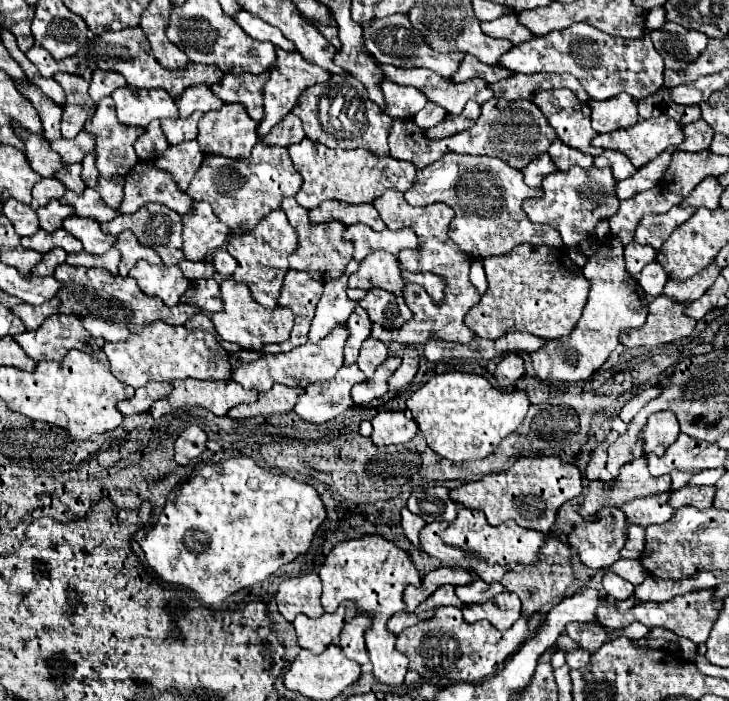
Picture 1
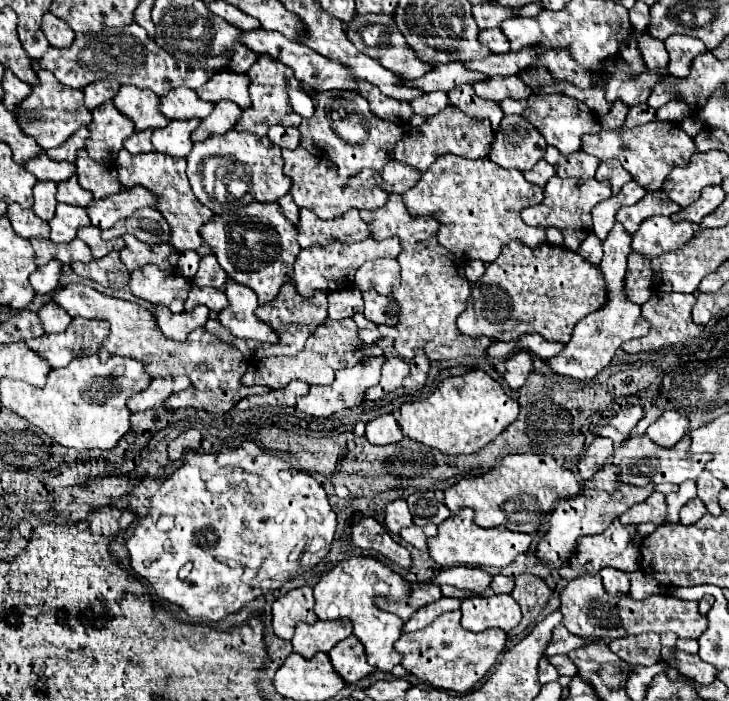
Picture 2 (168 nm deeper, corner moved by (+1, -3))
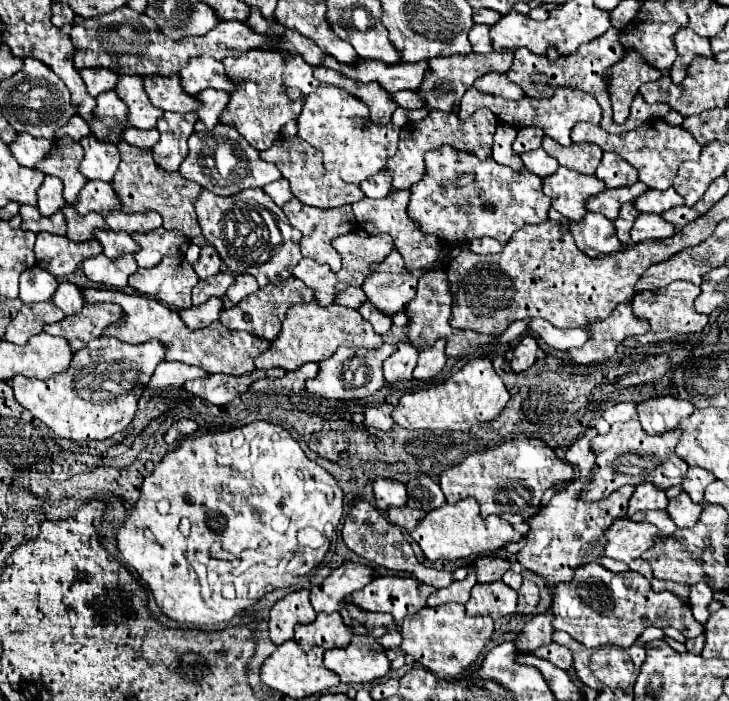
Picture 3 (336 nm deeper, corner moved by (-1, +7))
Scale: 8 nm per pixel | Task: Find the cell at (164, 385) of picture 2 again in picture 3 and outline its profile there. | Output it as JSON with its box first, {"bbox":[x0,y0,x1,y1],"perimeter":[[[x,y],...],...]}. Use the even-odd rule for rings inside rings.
{"bbox":[147,362,207,390],"perimeter":[[[161,362],[157,366],[157,370],[153,372],[153,378],[147,384],[147,388],[151,388],[151,390],[179,388],[179,386],[183,386],[183,382],[203,378],[203,376],[207,376],[207,372],[203,372],[197,366],[187,366],[181,362]]]}

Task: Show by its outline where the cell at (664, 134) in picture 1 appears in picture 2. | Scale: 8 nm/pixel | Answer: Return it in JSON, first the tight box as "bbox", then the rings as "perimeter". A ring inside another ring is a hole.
{"bbox":[581,122,695,192],"perimeter":[[[649,122],[649,124],[637,126],[637,128],[631,128],[631,130],[601,130],[597,134],[585,134],[581,138],[581,150],[597,156],[599,160],[619,160],[623,164],[623,168],[631,172],[633,180],[639,186],[643,186],[647,192],[655,192],[655,190],[661,190],[661,186],[673,166],[687,164],[689,156],[695,154],[695,144],[693,144],[693,138],[689,138],[675,122]]]}

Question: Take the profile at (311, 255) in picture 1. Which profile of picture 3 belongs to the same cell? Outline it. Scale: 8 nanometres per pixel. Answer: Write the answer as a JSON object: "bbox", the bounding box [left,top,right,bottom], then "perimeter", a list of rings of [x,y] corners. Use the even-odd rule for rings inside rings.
{"bbox":[263,178,293,206],"perimeter":[[[283,178],[279,182],[271,182],[271,184],[263,186],[263,190],[267,190],[267,194],[273,198],[273,202],[277,206],[285,206],[293,198],[293,194],[289,190],[289,182],[283,180]]]}

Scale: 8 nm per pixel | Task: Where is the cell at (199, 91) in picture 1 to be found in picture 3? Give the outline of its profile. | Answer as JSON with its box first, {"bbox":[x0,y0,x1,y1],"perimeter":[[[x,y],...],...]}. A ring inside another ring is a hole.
{"bbox":[143,74,201,112],"perimeter":[[[171,74],[167,78],[143,78],[143,80],[151,104],[161,110],[193,112],[201,106],[201,102],[195,96],[183,90],[179,74]]]}

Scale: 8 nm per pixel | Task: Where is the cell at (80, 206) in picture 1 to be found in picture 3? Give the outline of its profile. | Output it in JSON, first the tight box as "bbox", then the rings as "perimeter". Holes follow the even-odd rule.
{"bbox":[43,137,87,204],"perimeter":[[[69,137],[61,140],[55,139],[55,148],[47,162],[43,162],[43,174],[51,174],[61,178],[63,184],[63,196],[67,204],[73,204],[77,200],[77,194],[87,184],[87,180],[79,174],[79,162],[84,151],[79,142]]]}

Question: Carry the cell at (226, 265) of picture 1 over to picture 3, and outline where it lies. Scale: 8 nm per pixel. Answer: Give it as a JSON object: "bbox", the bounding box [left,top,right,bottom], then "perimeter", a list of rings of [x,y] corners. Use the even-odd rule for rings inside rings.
{"bbox":[193,246,221,280],"perimeter":[[[203,246],[199,260],[193,264],[193,270],[197,272],[197,276],[201,280],[211,278],[211,276],[215,276],[215,274],[221,272],[219,268],[221,268],[221,258],[219,258],[217,250],[213,246]]]}

